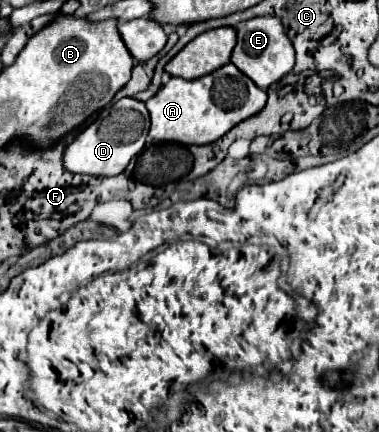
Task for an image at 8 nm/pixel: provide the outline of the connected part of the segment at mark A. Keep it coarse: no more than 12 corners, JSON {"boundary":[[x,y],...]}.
{"boundary":[[232,63],[172,77],[150,137],[208,145],[260,113],[266,91]]}

